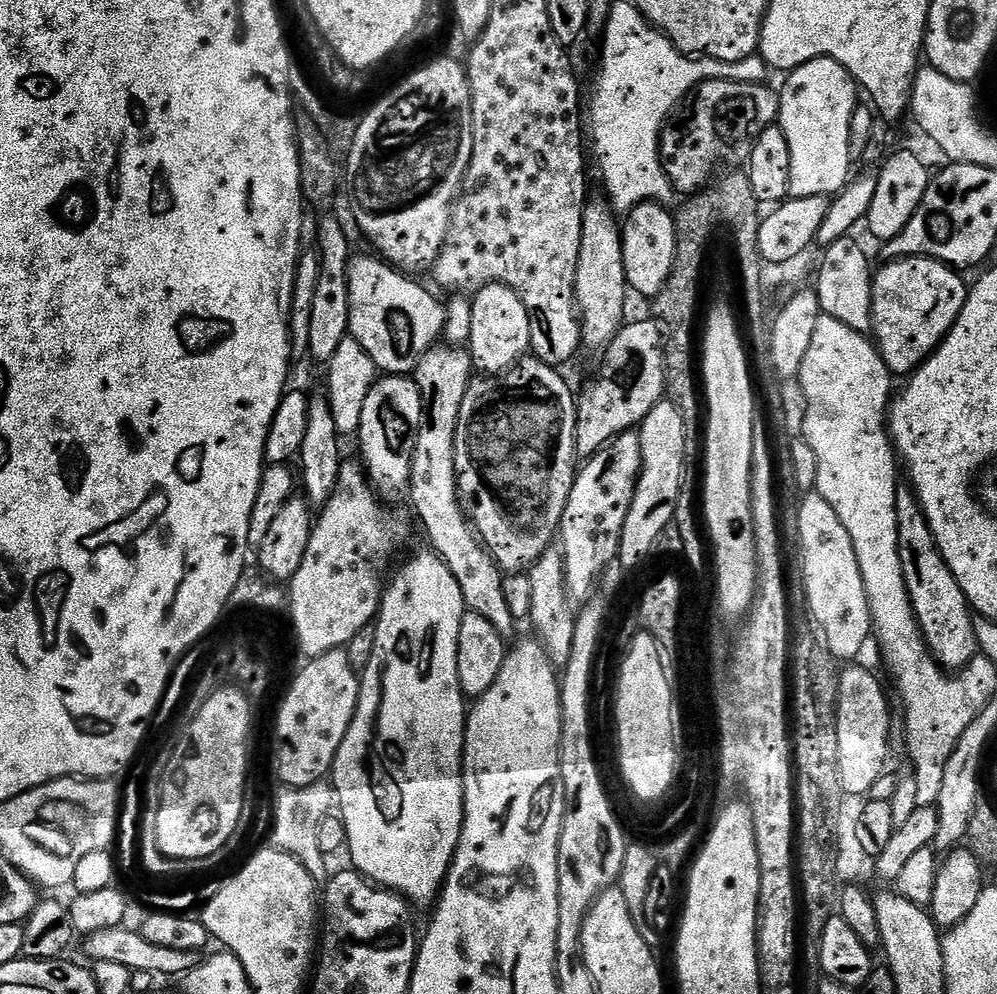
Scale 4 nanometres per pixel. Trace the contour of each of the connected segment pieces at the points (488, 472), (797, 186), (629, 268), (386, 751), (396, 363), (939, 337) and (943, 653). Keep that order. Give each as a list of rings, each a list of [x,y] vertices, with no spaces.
[[[525,358],[512,369],[498,376],[487,374],[477,375],[468,384],[466,398],[462,398],[462,410],[458,414],[458,426],[456,427],[456,485],[458,486],[458,498],[460,505],[467,516],[469,524],[476,529],[485,548],[492,553],[496,567],[505,574],[527,573],[545,551],[553,547],[557,539],[562,514],[566,510],[566,502],[570,498],[570,490],[576,481],[578,471],[578,457],[576,455],[576,406],[577,397],[572,396],[572,388],[560,377],[561,373],[555,368],[535,358]]]
[[[825,56],[793,68],[785,80],[784,89],[778,92],[778,127],[790,142],[790,193],[798,198],[835,197],[853,175],[850,124],[858,105],[856,80],[838,62]]]
[[[660,202],[639,204],[627,213],[622,224],[624,269],[629,289],[640,296],[655,298],[663,292],[676,261],[676,218]]]
[[[431,550],[418,553],[416,560],[410,561],[396,577],[394,576],[384,589],[384,598],[380,602],[380,610],[374,621],[376,629],[374,654],[370,658],[370,666],[366,666],[366,670],[360,676],[360,697],[356,703],[356,713],[332,763],[330,784],[334,789],[338,815],[346,826],[348,835],[346,852],[347,855],[352,855],[351,867],[365,880],[387,888],[389,892],[399,892],[413,905],[428,903],[431,905],[439,897],[444,881],[448,879],[448,869],[452,866],[456,847],[464,829],[464,725],[466,723],[466,704],[464,708],[464,703],[466,703],[466,697],[458,682],[458,626],[462,626],[466,609],[462,590],[458,587],[454,574],[450,574],[444,561]]]
[[[353,255],[348,261],[348,331],[362,346],[362,350],[366,350],[370,358],[374,358],[381,373],[393,376],[415,373],[416,363],[430,349],[437,347],[444,335],[445,305],[436,301],[416,281],[419,279],[401,272],[375,255],[372,256]]]
[[[905,256],[903,260],[889,260],[883,265],[885,268],[876,268],[872,277],[872,329],[874,333],[874,343],[880,349],[880,356],[884,359],[884,364],[888,367],[889,372],[893,377],[900,378],[900,376],[907,377],[909,374],[916,371],[933,352],[936,351],[938,345],[948,335],[948,331],[954,326],[954,322],[962,314],[962,306],[968,301],[968,293],[970,291],[969,285],[964,285],[964,280],[959,271],[954,268],[949,268],[948,265],[943,264],[940,260],[932,260],[929,256]]]
[[[897,483],[896,513],[898,514],[898,554],[902,558],[902,574],[906,578],[906,590],[916,615],[916,621],[920,624],[920,632],[928,643],[928,651],[932,653],[941,668],[963,670],[971,660],[977,659],[978,656],[974,612],[968,603],[968,599],[964,597],[964,592],[958,586],[954,574],[948,569],[942,554],[938,550],[936,539],[930,530],[930,522],[922,510],[920,499],[917,498],[916,490],[911,483]]]

